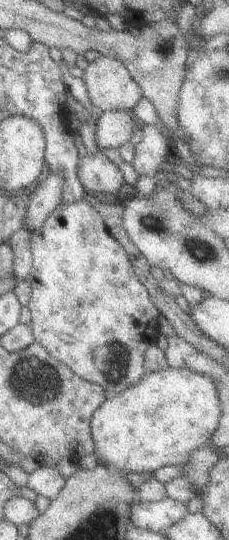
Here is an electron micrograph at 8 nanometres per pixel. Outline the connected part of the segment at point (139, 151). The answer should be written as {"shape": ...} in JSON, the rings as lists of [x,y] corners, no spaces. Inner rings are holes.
{"shape":[[[138,122],[142,136],[135,144],[131,166],[138,176],[153,177],[165,168],[165,156],[170,152],[169,140],[158,125]]]}

